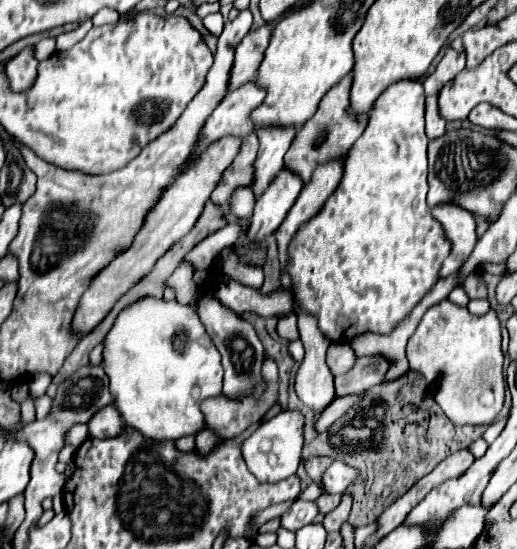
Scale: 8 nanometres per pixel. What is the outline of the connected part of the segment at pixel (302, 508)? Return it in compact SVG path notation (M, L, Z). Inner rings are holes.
M297 500L283 516L281 516L281 526L287 530L297 532L303 524L309 524L309 520L313 520L319 514L319 508L315 502L305 502L305 500Z

